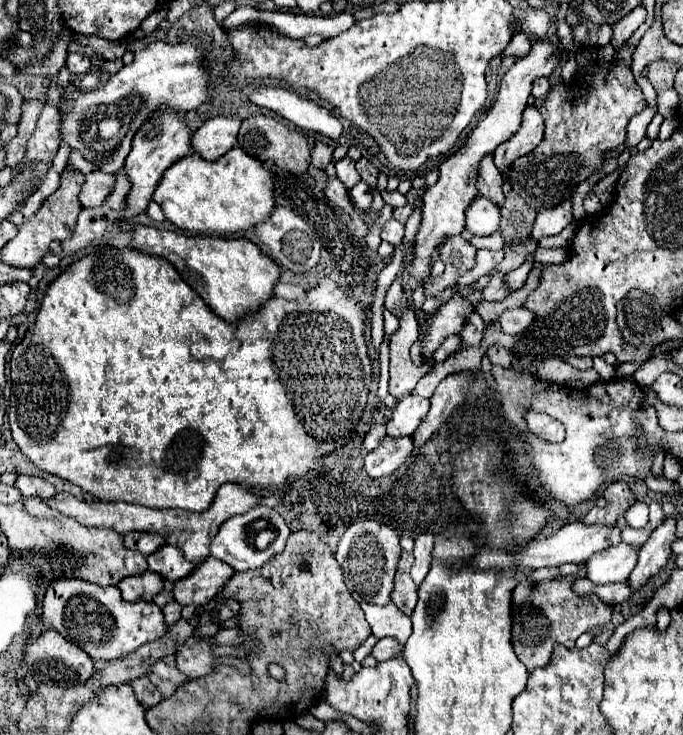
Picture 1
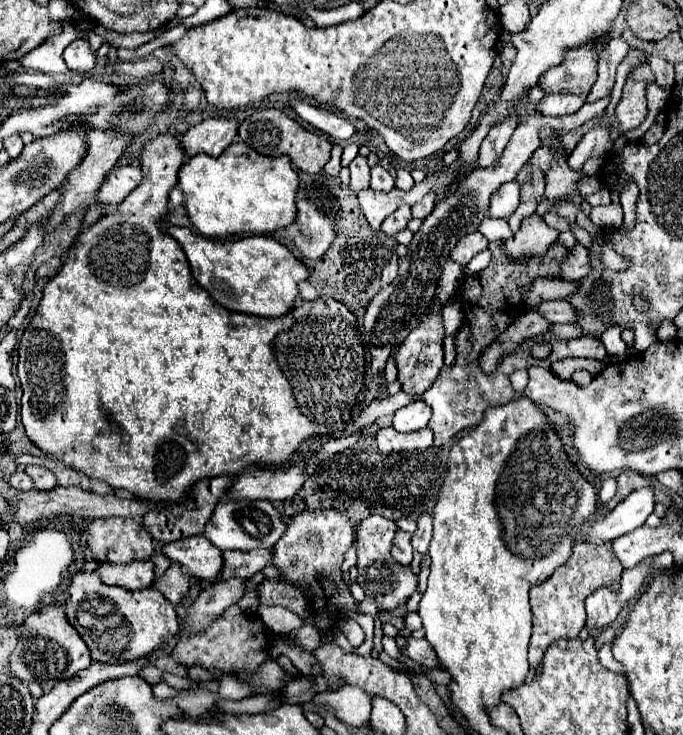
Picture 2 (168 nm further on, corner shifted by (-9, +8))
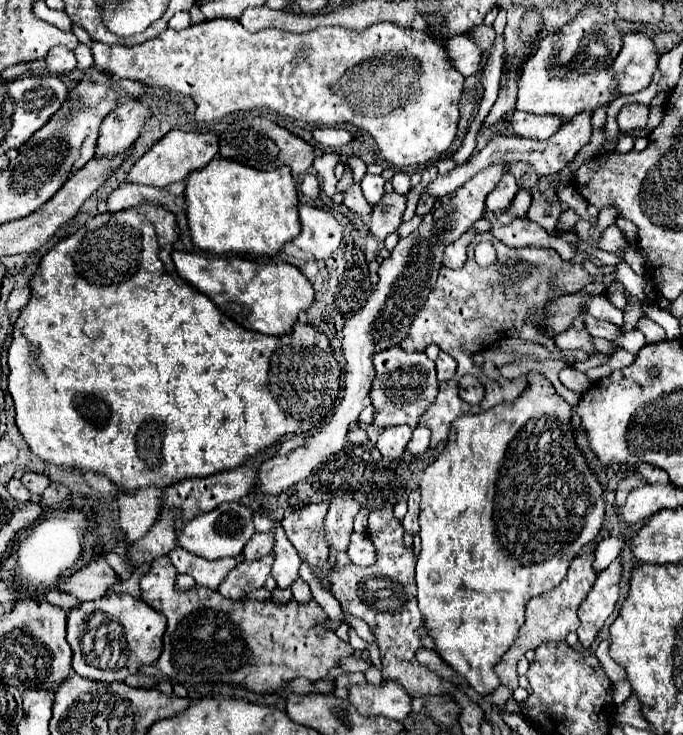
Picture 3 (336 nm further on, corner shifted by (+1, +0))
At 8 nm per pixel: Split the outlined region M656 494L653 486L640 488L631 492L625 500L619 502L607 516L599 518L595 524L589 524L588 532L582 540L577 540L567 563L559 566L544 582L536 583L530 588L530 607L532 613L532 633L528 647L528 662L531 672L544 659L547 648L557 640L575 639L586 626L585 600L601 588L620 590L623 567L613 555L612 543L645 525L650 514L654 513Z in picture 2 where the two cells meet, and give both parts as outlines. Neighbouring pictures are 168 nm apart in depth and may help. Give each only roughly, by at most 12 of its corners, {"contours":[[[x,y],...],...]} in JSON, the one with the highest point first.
{"contours":[[[653,486],[631,492],[589,524],[586,544],[613,543],[654,513]],[[577,540],[530,588],[531,672],[586,626],[585,600],[620,590],[612,543]]]}

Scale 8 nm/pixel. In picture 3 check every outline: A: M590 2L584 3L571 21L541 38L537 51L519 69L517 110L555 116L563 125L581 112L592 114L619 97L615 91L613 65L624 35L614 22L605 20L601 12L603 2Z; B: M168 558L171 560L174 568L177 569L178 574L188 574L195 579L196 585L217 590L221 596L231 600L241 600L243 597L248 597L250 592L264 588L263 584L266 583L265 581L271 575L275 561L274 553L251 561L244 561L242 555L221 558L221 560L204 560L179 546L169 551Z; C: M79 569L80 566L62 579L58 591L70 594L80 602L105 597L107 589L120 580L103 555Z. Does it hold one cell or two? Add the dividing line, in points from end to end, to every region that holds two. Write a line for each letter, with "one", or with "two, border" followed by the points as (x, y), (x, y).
A: one
B: two, border (243, 561), (219, 584), (217, 589)
C: one

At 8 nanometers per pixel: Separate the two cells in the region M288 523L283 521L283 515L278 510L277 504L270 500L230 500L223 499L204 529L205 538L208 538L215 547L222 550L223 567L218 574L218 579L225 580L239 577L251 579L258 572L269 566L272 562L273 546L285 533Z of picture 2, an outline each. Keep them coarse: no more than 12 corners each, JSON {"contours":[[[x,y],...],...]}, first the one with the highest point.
{"contours":[[[223,499],[204,529],[219,550],[273,549],[288,523],[270,500]],[[272,549],[222,551],[220,580],[249,580],[272,562]]]}

